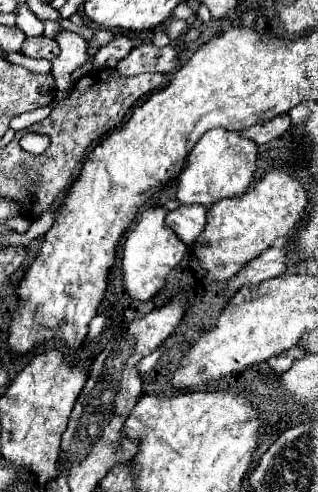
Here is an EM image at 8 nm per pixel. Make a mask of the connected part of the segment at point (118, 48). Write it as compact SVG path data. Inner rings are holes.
M114 38L110 44L106 44L104 48L100 48L94 54L92 66L96 70L100 70L100 68L114 68L132 48L134 48L134 40L132 38Z

